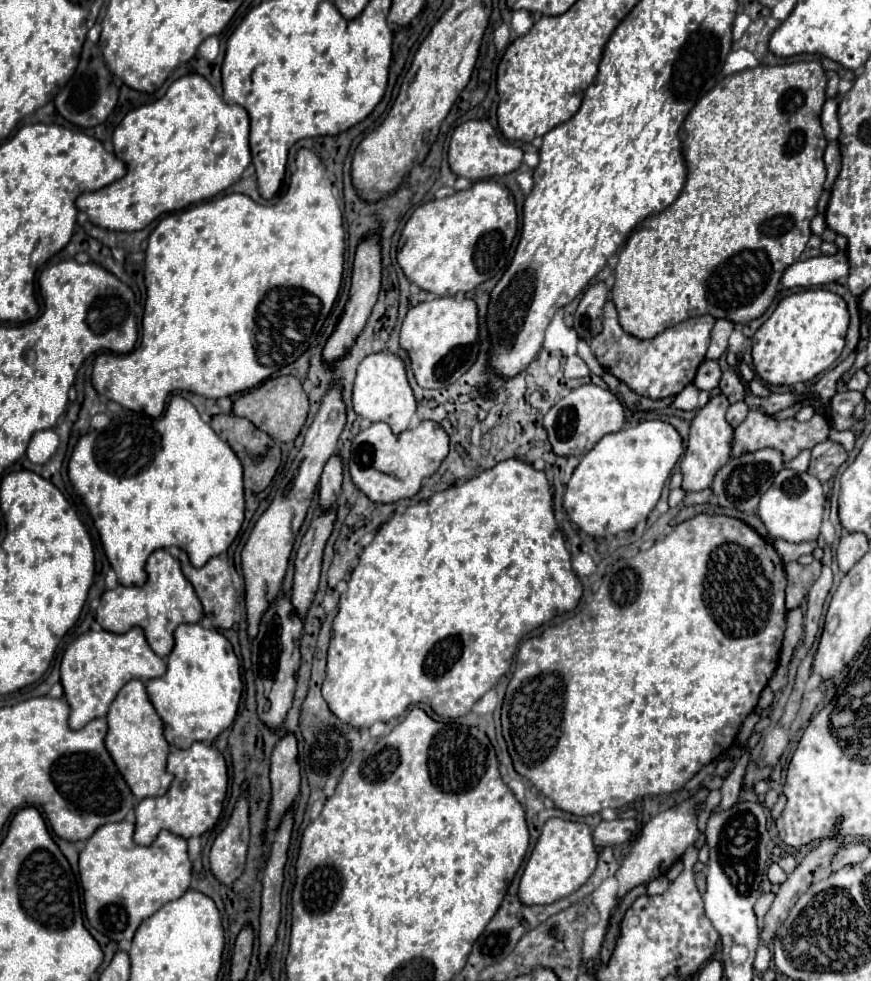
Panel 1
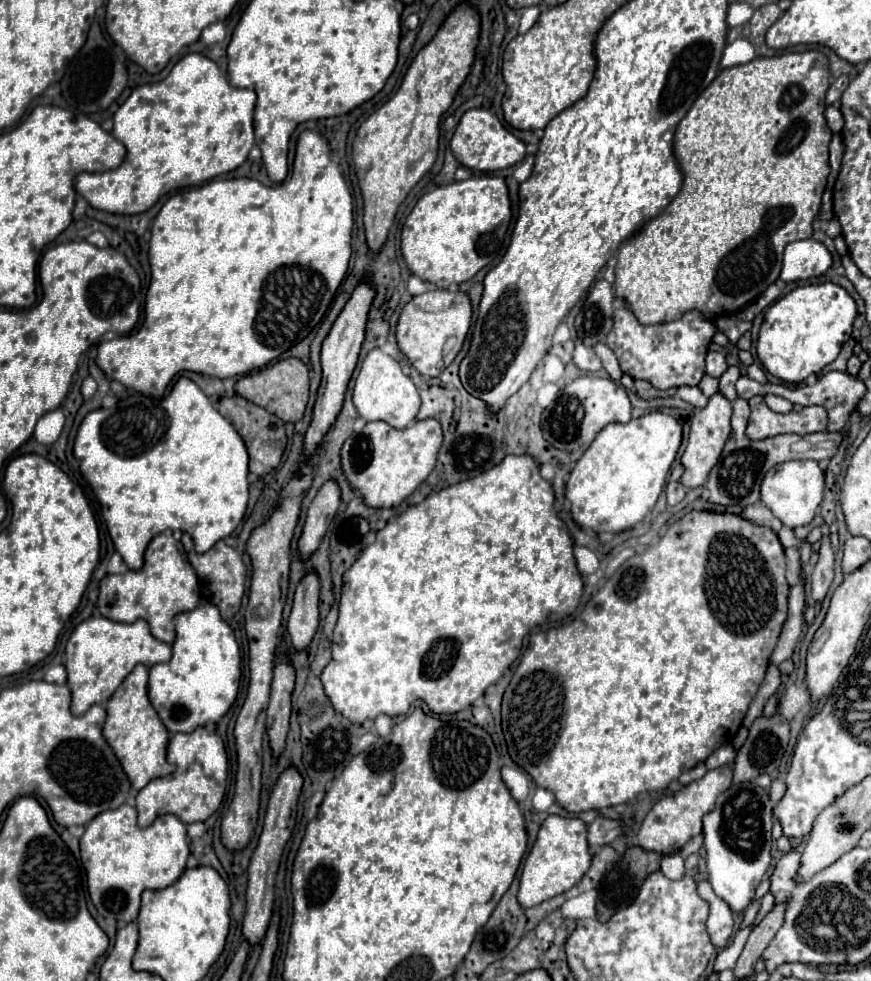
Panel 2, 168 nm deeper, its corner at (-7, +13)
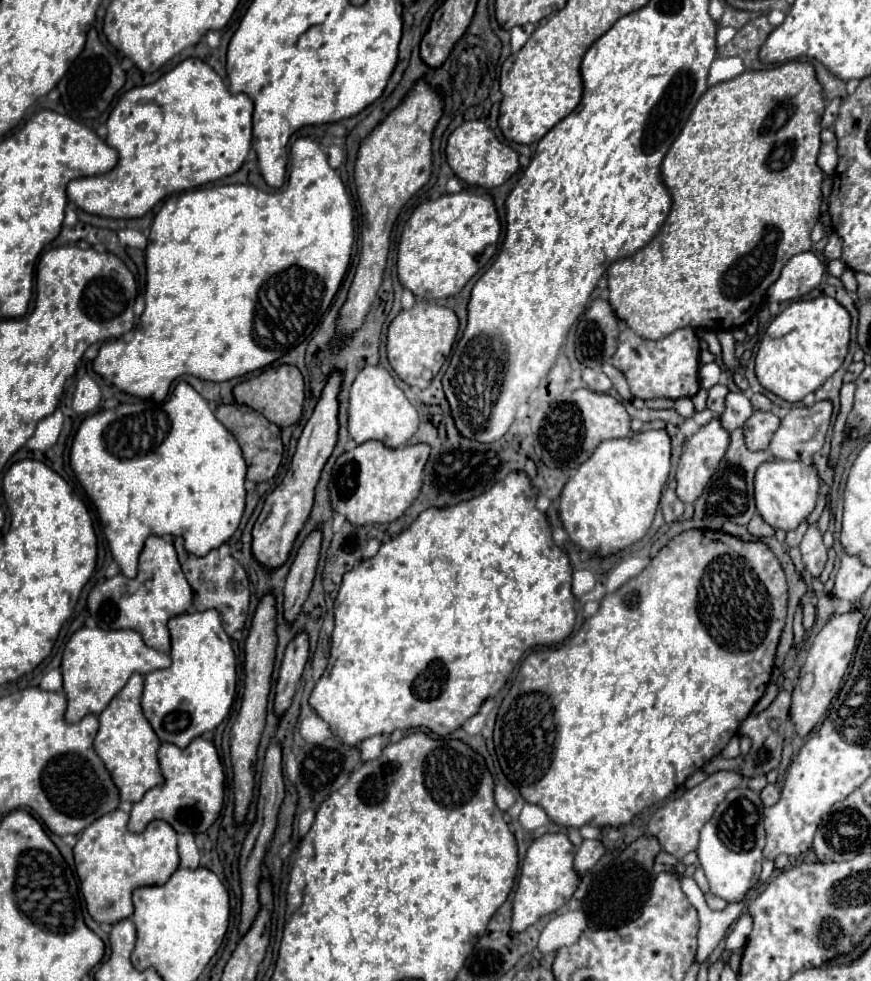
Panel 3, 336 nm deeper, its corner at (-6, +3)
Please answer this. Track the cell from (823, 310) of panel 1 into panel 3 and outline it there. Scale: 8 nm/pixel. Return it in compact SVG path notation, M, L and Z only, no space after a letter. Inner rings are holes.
M833 297L795 301L767 327L755 357L759 383L777 397L797 403L817 391L841 365L849 347L851 317Z

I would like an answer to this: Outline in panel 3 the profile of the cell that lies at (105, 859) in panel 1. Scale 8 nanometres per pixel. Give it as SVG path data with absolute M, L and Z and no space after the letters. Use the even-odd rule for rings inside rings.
M115 809L111 815L103 815L91 823L91 827L81 833L73 853L89 915L97 923L111 925L133 915L133 889L145 885L163 885L179 867L177 833L173 827L163 821L151 821L141 835L129 833L125 813L121 809Z

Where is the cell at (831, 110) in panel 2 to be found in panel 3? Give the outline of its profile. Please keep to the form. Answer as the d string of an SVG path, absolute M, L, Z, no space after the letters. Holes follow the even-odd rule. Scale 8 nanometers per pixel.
M823 129L821 133L821 151L817 165L823 169L825 177L831 177L837 167L837 137L833 129Z

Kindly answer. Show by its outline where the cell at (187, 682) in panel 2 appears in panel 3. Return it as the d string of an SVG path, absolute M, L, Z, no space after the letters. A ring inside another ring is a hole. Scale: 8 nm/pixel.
M215 609L177 615L169 621L171 667L145 675L141 707L159 741L187 747L195 737L213 731L231 711L235 697L235 653Z

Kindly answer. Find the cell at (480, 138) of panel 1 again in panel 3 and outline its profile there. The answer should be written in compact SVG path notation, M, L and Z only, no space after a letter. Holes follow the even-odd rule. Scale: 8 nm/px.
M465 121L461 127L457 127L447 139L445 155L449 167L467 185L499 187L519 169L519 155L509 145L501 143L495 137L495 133L489 127L485 127L483 121Z

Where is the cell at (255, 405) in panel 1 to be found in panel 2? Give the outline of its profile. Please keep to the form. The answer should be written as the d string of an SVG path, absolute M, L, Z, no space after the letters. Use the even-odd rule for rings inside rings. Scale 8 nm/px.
M282 359L260 371L244 375L236 383L236 393L250 403L264 407L284 423L296 423L302 419L308 403L308 367L300 359Z

